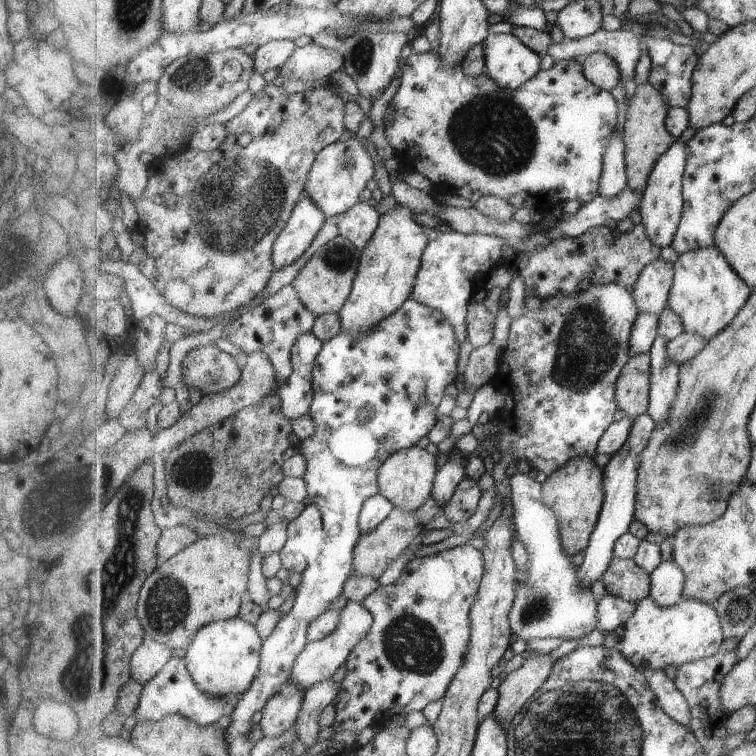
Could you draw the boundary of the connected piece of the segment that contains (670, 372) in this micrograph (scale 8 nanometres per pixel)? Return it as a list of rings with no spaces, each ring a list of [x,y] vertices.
[[[658,336],[649,352],[652,387],[648,413],[657,423],[657,429],[669,422],[670,410],[680,387],[680,366],[670,358],[668,342],[666,338]]]

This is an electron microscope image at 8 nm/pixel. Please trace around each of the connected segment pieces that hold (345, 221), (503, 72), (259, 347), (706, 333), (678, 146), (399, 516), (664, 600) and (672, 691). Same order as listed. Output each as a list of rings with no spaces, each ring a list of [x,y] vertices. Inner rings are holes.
[[[359,201],[353,208],[329,218],[329,221],[334,222],[339,227],[340,234],[363,251],[380,226],[381,215],[377,207],[367,201]]]
[[[512,32],[490,34],[483,45],[486,73],[503,88],[517,90],[541,70],[542,56]]]
[[[291,284],[227,324],[222,330],[222,338],[238,346],[243,354],[268,354],[276,368],[277,380],[283,385],[294,371],[292,348],[301,335],[312,332],[315,321],[316,316],[303,304],[297,289]]]
[[[719,247],[695,249],[679,255],[674,262],[674,283],[668,307],[683,321],[685,331],[697,333],[709,342],[733,322],[753,291],[729,264]]]
[[[677,140],[656,164],[651,176],[648,178],[648,187],[642,194],[641,204],[638,209],[641,222],[645,225],[649,238],[662,249],[671,247],[684,215],[684,174],[687,163],[686,143]]]
[[[395,507],[390,515],[374,530],[362,533],[354,550],[355,560],[353,561],[353,575],[373,576],[377,579],[393,560],[405,554],[405,550],[410,548],[411,542],[422,532],[423,526],[419,525],[415,511],[410,513]]]
[[[674,561],[662,562],[662,565],[650,574],[650,596],[662,607],[680,605],[684,599],[686,574]]]
[[[663,670],[645,671],[647,678],[656,694],[658,703],[673,720],[685,725],[692,730],[693,714],[685,695],[677,688],[674,680],[671,680]]]

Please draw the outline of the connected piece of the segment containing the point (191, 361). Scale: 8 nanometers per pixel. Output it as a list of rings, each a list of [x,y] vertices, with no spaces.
[[[213,343],[193,349],[183,363],[184,381],[203,395],[214,395],[233,388],[242,375],[238,356],[227,354]]]

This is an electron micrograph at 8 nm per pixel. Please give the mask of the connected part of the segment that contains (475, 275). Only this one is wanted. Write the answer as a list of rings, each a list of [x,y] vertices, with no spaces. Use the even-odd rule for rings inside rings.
[[[444,228],[439,236],[429,241],[417,273],[411,299],[440,310],[453,323],[456,336],[461,342],[468,338],[468,310],[474,296],[485,289],[492,270],[503,260],[505,246],[509,246],[505,237],[481,233],[465,234]]]

